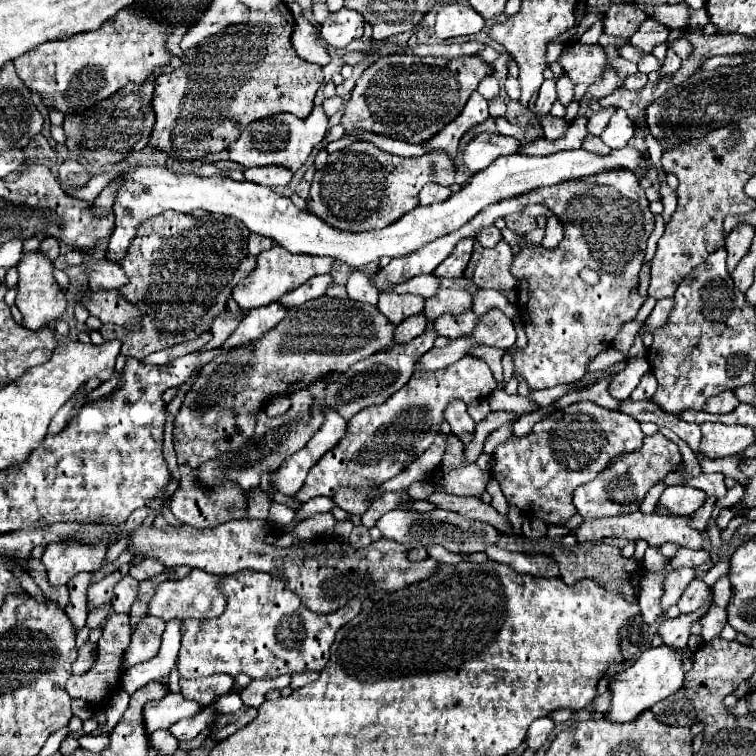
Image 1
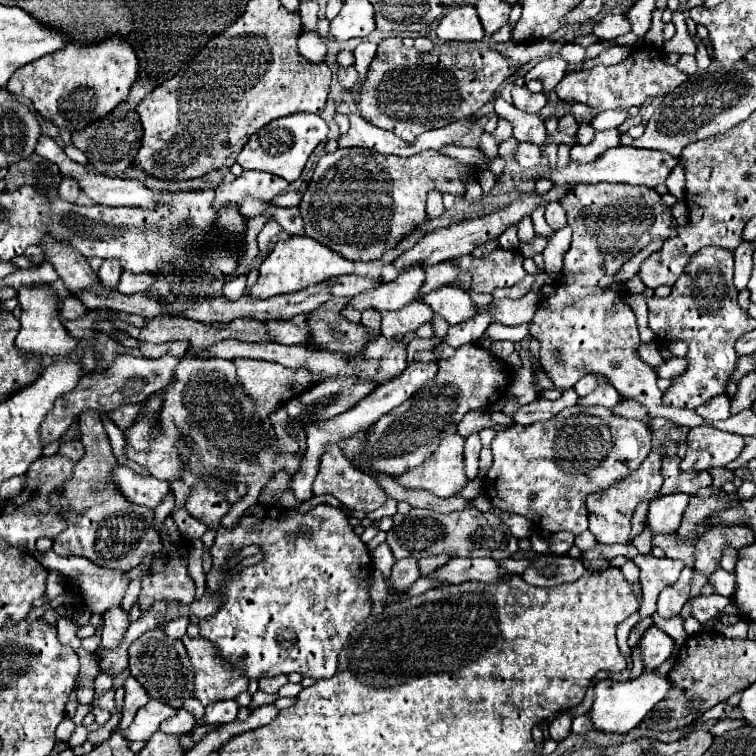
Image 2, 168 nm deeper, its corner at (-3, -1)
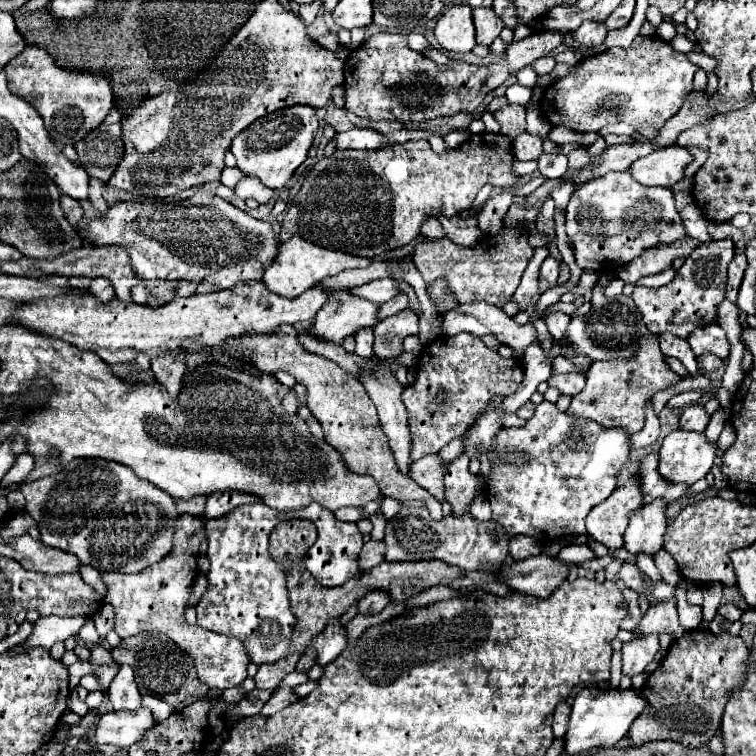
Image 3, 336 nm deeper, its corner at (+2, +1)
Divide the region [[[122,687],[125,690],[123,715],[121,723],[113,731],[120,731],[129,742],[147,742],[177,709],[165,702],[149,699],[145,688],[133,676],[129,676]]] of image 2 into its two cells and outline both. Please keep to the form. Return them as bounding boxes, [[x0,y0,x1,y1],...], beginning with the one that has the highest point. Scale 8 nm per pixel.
[[118,676,150,730],[113,699,177,742]]

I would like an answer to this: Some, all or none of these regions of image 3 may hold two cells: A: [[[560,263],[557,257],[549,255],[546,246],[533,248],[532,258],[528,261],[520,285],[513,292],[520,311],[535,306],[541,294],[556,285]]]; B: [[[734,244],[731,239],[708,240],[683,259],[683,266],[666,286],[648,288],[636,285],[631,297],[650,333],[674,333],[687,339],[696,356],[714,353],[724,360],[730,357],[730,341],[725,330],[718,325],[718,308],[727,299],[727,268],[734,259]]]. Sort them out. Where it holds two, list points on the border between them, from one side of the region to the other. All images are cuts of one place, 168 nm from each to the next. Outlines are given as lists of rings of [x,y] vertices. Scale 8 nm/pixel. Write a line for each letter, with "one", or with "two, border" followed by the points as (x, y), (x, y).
A: two, border (548, 254), (539, 267), (538, 292), (540, 294)
B: two, border (717, 325), (708, 324), (698, 327), (687, 338)

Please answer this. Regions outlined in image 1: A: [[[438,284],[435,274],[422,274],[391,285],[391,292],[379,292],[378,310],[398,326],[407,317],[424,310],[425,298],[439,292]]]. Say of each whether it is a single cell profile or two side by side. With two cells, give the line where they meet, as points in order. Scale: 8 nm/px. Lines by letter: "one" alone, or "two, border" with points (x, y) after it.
A: two, border (391, 292), (414, 293), (425, 297)

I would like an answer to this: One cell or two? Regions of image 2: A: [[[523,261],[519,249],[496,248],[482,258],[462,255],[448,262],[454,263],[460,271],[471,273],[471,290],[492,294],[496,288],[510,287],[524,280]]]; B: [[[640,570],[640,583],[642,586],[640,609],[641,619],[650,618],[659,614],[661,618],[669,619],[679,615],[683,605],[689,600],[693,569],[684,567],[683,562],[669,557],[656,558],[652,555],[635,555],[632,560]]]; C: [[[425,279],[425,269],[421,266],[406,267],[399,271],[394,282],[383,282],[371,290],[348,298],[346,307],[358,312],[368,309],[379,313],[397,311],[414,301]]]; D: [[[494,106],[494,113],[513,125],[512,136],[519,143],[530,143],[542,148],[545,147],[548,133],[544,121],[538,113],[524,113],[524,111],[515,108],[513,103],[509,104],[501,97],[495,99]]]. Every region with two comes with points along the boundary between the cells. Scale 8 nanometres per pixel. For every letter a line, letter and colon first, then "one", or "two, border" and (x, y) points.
A: one
B: two, border (684, 567), (676, 580), (658, 594), (655, 607), (656, 613)
C: one
D: one

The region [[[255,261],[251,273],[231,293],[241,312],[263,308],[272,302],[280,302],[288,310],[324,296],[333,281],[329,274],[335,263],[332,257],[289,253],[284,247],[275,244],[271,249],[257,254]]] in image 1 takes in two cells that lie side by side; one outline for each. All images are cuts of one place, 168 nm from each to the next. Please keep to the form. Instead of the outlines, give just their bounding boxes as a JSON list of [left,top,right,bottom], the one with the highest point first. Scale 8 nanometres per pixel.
[[231,244,335,312],[280,274,332,310]]

